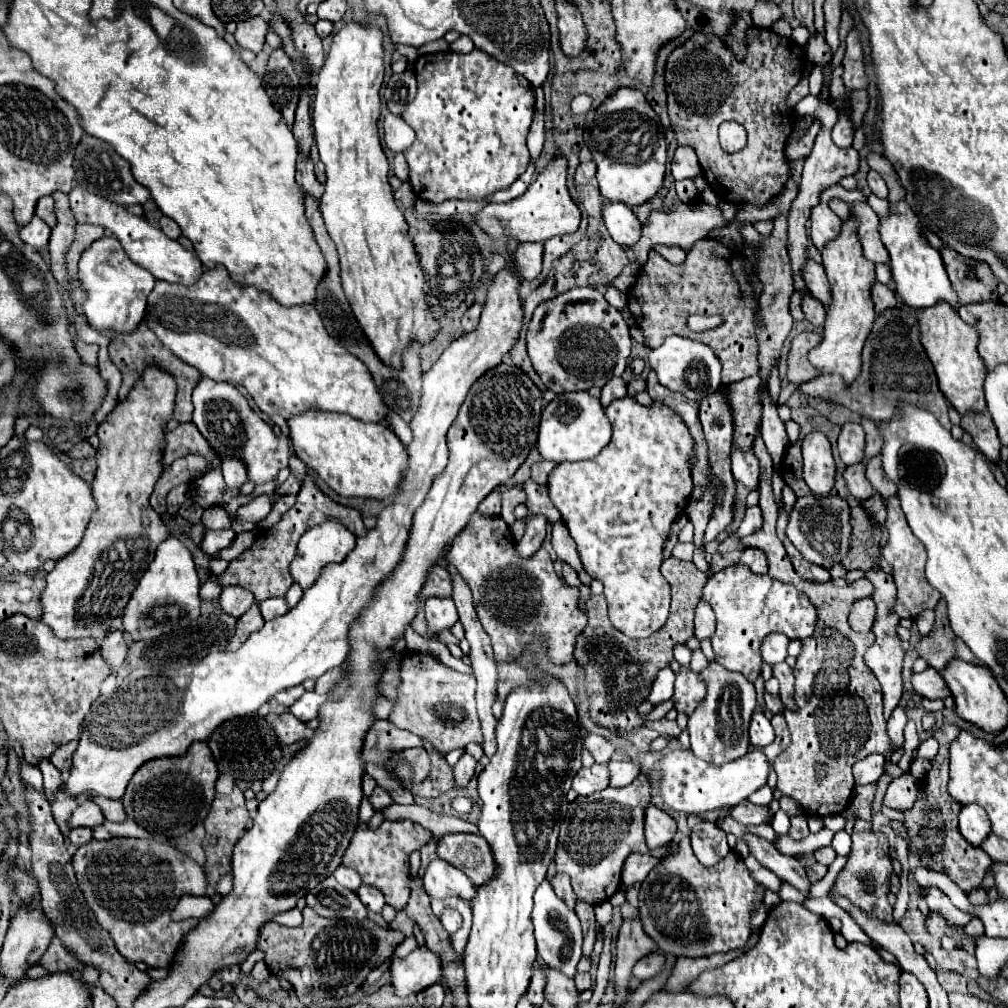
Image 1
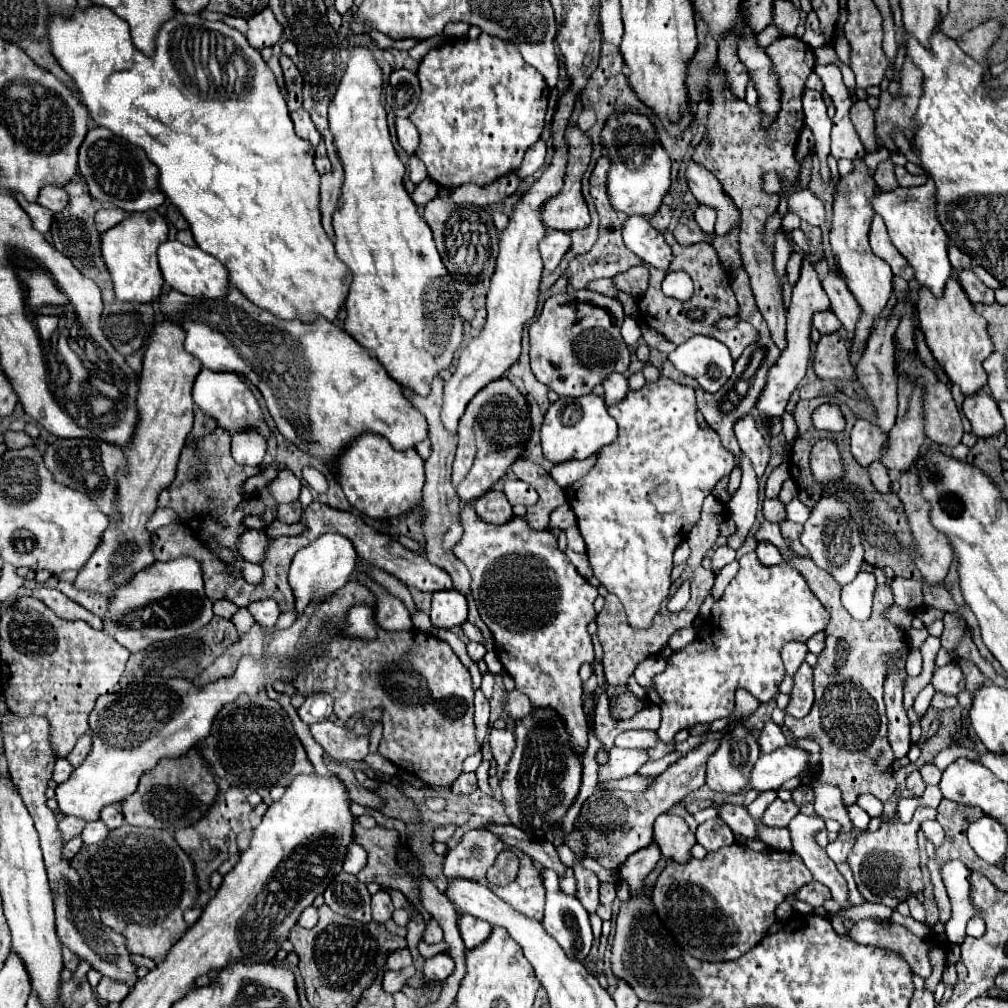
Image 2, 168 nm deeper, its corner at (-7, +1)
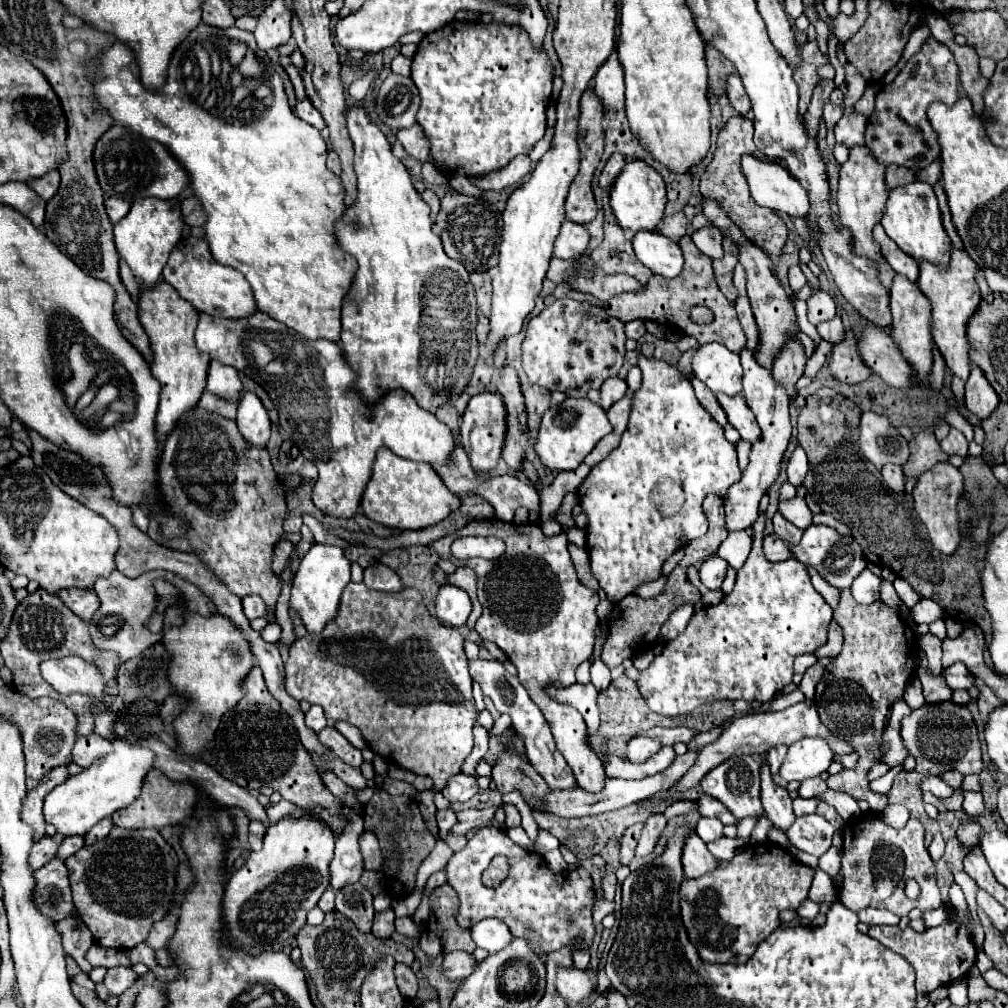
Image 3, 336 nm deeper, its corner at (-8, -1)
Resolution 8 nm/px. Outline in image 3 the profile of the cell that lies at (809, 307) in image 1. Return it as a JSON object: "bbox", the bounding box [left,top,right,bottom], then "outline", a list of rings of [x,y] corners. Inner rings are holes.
{"bbox":[816,316,844,344],"outline":[[[834,316],[832,320],[818,324],[816,328],[818,328],[818,334],[830,344],[836,344],[836,342],[840,342],[844,338],[844,326],[842,326],[840,316]]]}

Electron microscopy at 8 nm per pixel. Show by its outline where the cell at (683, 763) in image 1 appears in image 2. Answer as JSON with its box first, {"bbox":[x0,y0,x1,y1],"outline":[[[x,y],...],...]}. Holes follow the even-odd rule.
{"bbox":[749,746,809,790],"outline":[[[783,746],[771,754],[761,754],[749,780],[749,788],[777,790],[789,778],[799,776],[809,764],[809,752],[793,746]]]}

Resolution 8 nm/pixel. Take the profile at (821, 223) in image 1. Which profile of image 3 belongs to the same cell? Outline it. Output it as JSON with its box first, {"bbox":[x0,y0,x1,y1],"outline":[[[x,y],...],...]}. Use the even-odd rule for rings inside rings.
{"bbox":[742,156,808,218],"outline":[[[744,156],[742,172],[758,206],[766,206],[796,218],[804,218],[808,214],[808,192],[804,186],[800,186],[800,182],[796,182],[796,178],[792,178],[786,166]]]}

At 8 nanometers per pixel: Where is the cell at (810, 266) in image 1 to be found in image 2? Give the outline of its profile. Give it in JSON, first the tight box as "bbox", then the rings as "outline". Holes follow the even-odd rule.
{"bbox":[823,274,861,342],"outline":[[[837,274],[833,276],[827,276],[823,280],[823,288],[831,300],[831,310],[835,312],[835,316],[841,320],[843,328],[847,330],[847,336],[849,336],[849,342],[853,342],[853,336],[855,336],[855,324],[861,316],[861,308],[855,300],[855,296],[849,292],[845,280]]]}

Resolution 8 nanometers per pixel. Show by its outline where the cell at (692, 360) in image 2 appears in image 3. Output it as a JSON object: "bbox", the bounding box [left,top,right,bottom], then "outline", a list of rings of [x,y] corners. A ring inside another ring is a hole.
{"bbox":[692,344,742,396],"outline":[[[702,344],[692,356],[692,372],[716,394],[724,392],[728,396],[734,396],[742,392],[740,356],[722,344]]]}

